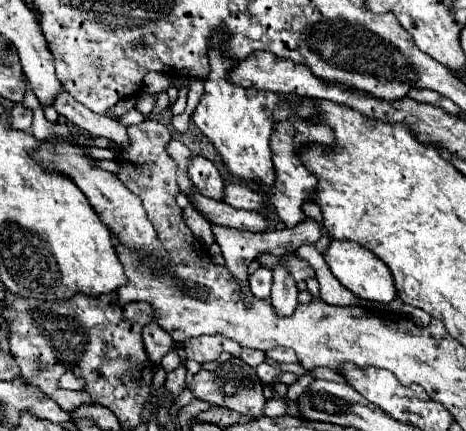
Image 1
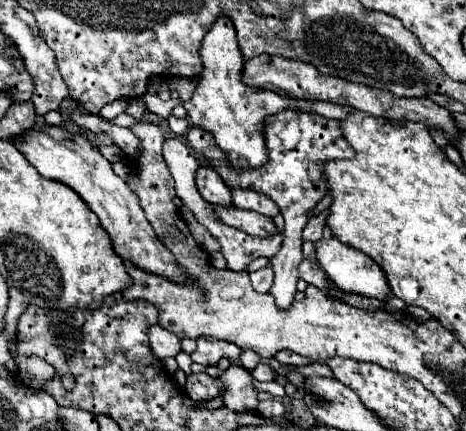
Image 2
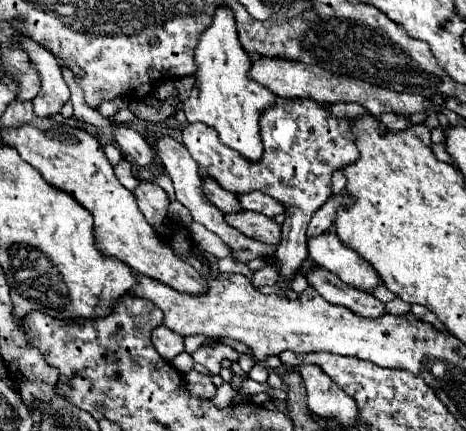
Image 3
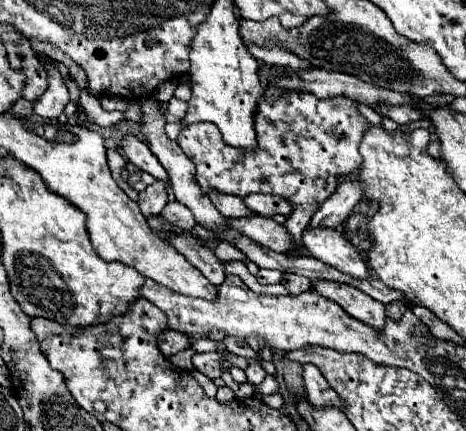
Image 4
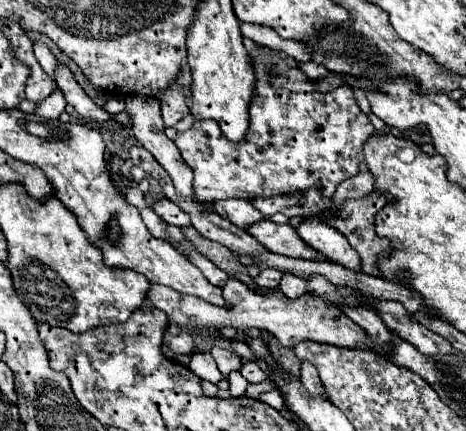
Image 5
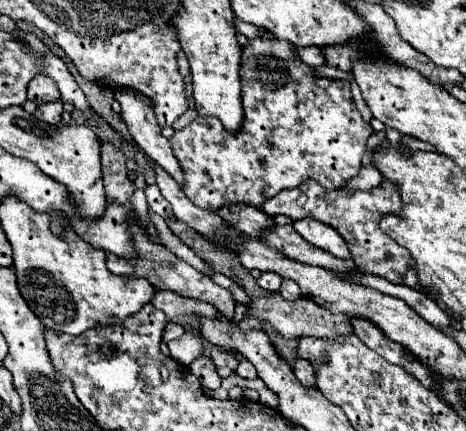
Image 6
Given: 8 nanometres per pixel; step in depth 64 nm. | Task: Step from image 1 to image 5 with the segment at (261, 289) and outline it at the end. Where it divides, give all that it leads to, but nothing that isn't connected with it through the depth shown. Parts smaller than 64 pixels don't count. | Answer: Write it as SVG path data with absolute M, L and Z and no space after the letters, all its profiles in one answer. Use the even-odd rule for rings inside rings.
M268 268L268 270L262 270L254 282L256 282L260 288L268 288L268 290L272 290L272 288L278 288L280 278L282 278L282 272L280 272L280 270Z

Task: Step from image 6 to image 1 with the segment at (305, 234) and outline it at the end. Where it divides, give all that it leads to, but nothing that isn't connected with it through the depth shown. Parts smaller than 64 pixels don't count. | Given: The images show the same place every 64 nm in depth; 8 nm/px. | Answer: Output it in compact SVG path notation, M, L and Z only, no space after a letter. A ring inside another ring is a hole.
M332 240L330 246L324 250L324 260L330 272L334 274L334 278L358 298L374 300L382 304L388 304L396 298L396 290L392 288L392 274L388 272L388 268L384 268L384 264L380 264L380 260L372 256L372 252L368 252L366 248L360 248L360 244Z

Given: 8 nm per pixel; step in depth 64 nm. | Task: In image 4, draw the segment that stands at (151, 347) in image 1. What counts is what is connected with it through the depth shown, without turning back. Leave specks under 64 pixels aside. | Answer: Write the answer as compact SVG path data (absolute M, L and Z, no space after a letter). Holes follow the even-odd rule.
M164 330L160 334L160 350L164 352L164 356L174 356L186 348L190 348L190 336L188 334L182 334L182 332L176 332L176 330Z

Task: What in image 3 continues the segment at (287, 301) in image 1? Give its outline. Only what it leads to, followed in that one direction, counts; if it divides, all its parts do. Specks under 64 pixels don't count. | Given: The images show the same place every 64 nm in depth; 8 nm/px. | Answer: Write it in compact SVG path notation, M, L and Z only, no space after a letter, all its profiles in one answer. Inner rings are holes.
M280 98L260 114L260 138L264 154L258 162L244 160L242 154L224 146L218 132L206 124L184 124L182 144L198 162L200 178L216 180L224 190L234 194L248 194L260 190L280 200L286 206L286 220L282 224L284 240L276 248L282 288L290 288L292 276L298 272L302 260L308 258L306 228L312 214L332 194L332 172L356 162L356 136L352 134L352 120L336 118L326 110L326 104L308 98Z

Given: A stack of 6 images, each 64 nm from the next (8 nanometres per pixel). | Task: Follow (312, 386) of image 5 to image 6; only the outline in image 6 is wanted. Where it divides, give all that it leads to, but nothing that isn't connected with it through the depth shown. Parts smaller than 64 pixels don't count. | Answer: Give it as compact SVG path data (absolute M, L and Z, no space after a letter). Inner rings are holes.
M296 358L292 370L294 370L296 378L300 380L300 384L304 384L304 386L314 386L316 384L316 378L314 378L314 372L312 372L312 364L308 364L308 360Z

